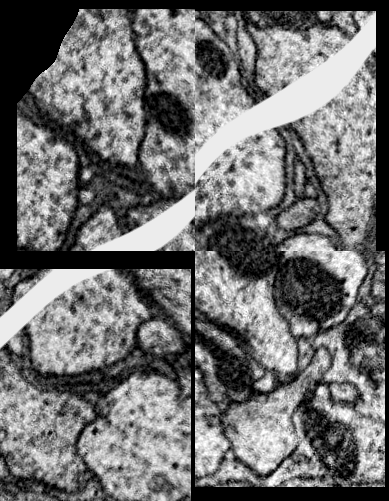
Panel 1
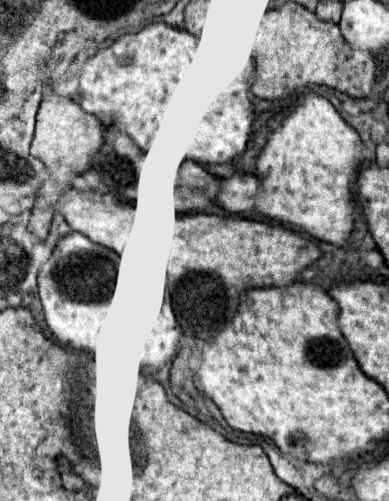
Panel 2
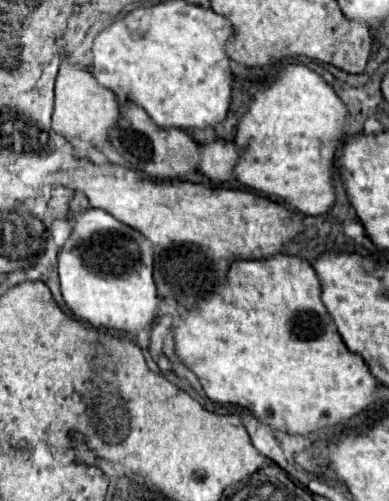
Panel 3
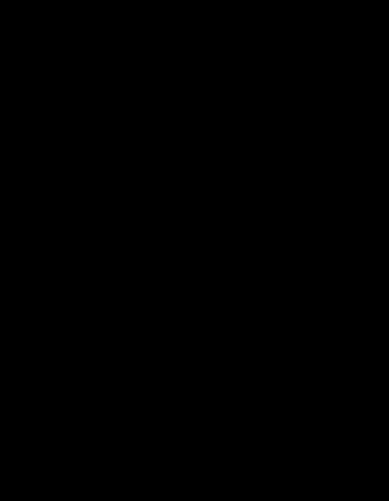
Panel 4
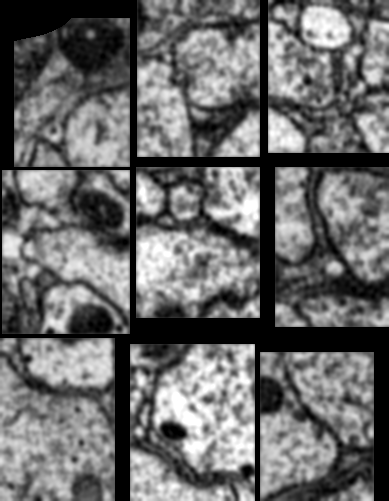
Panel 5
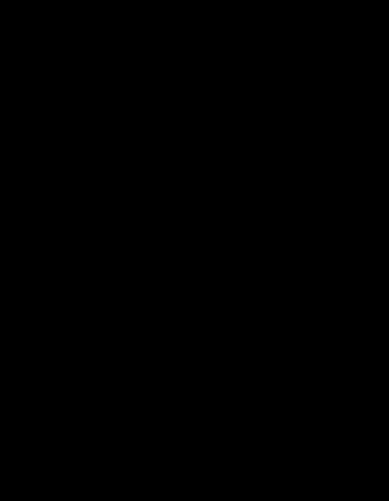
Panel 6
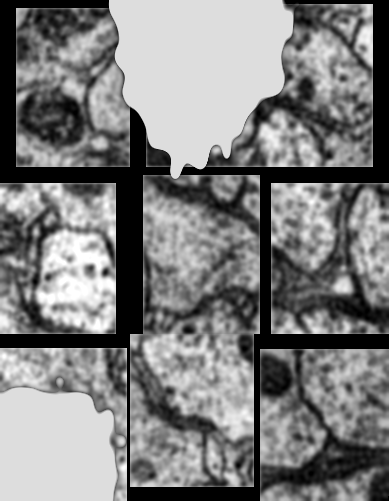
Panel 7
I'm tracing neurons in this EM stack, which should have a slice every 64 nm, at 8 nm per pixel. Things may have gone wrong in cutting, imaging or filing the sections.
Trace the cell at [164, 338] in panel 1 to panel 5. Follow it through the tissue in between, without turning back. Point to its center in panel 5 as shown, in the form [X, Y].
[184, 200]

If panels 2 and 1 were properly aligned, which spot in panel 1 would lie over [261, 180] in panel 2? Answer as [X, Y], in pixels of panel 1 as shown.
[136, 340]

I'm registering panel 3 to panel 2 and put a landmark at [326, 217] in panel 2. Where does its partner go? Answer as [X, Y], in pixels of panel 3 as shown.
[311, 189]

